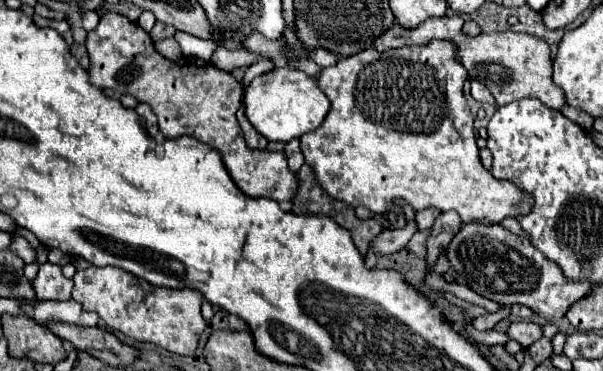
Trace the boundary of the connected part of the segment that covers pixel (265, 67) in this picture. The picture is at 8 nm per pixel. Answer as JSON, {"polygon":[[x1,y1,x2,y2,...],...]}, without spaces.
{"polygon":[[259,61,259,63,253,63,247,71,245,71,245,79,243,79,243,87,247,87,251,83,251,79,255,79,257,75,263,75,263,73,269,73,273,69,273,63,271,61]]}

